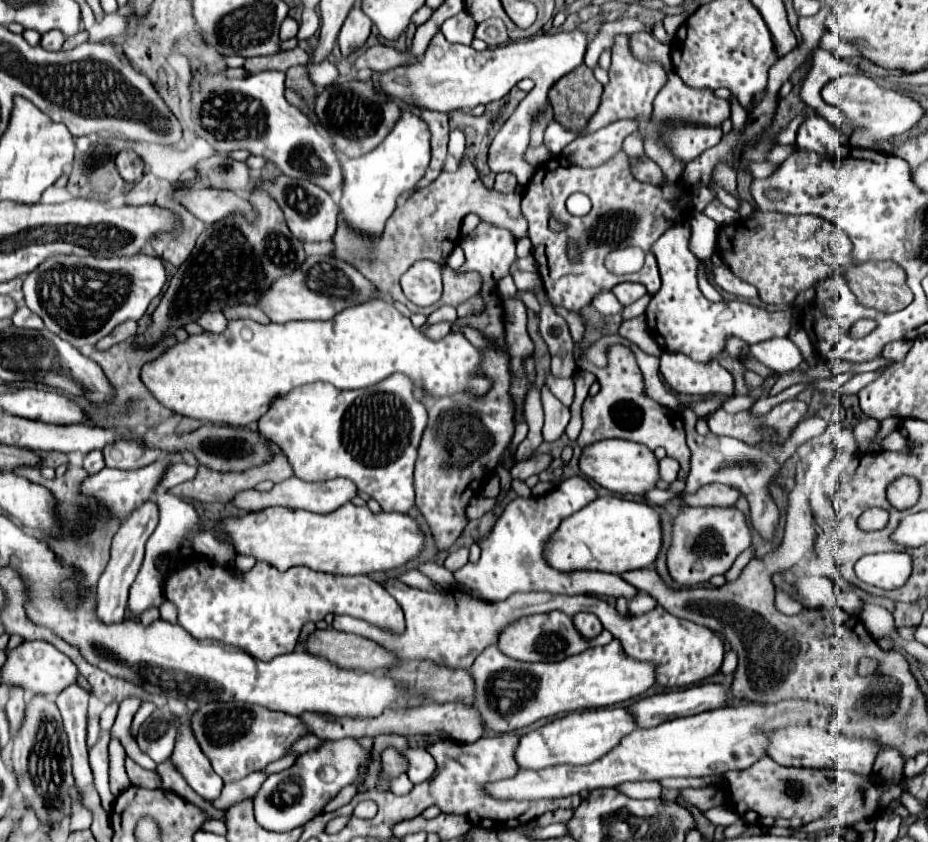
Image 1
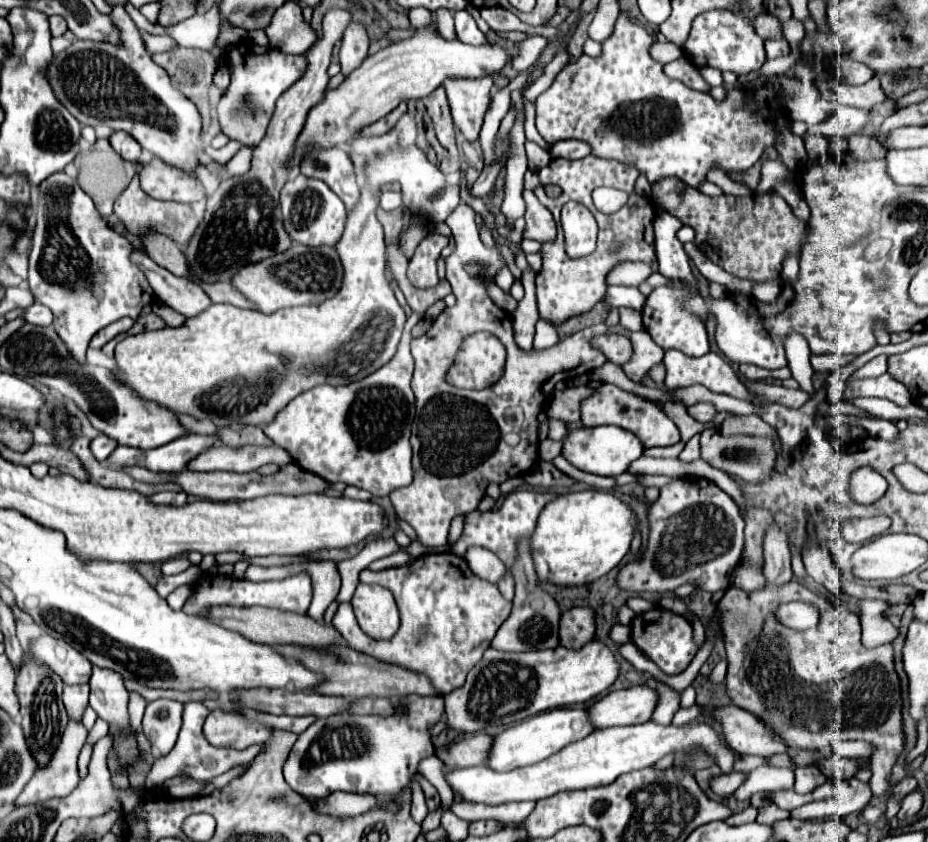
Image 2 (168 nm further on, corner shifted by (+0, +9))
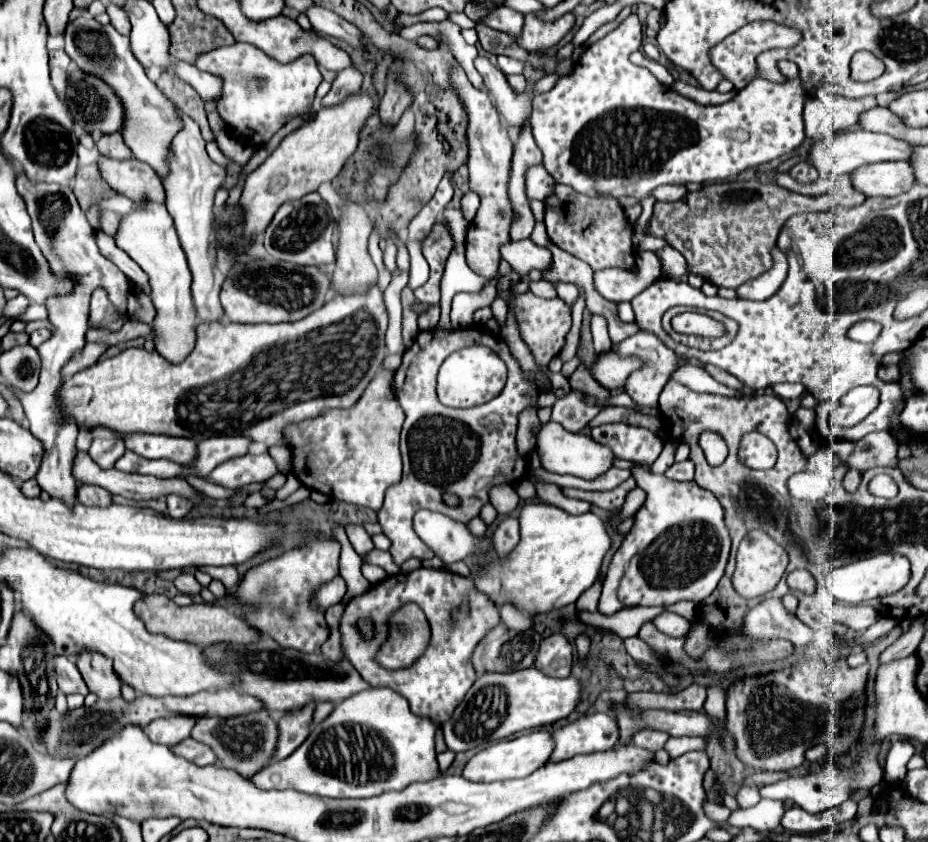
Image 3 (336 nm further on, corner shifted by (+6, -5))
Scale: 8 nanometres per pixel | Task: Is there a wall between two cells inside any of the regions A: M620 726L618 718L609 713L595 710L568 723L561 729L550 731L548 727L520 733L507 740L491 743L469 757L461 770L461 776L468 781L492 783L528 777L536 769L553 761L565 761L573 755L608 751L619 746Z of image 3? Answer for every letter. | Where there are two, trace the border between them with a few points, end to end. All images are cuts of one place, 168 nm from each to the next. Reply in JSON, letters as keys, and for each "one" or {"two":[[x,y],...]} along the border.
{"A":{"two":[[553,732],[552,743],[554,745],[549,756],[550,760]]}}

